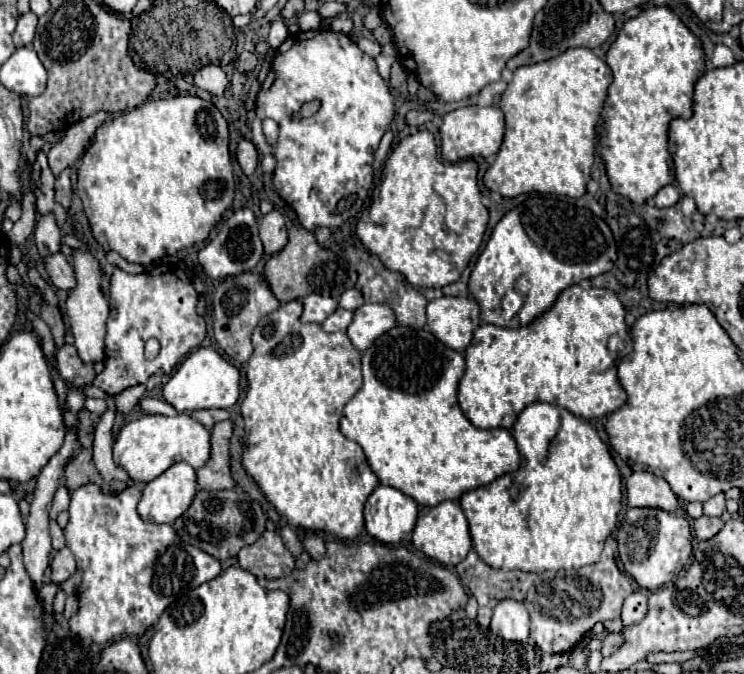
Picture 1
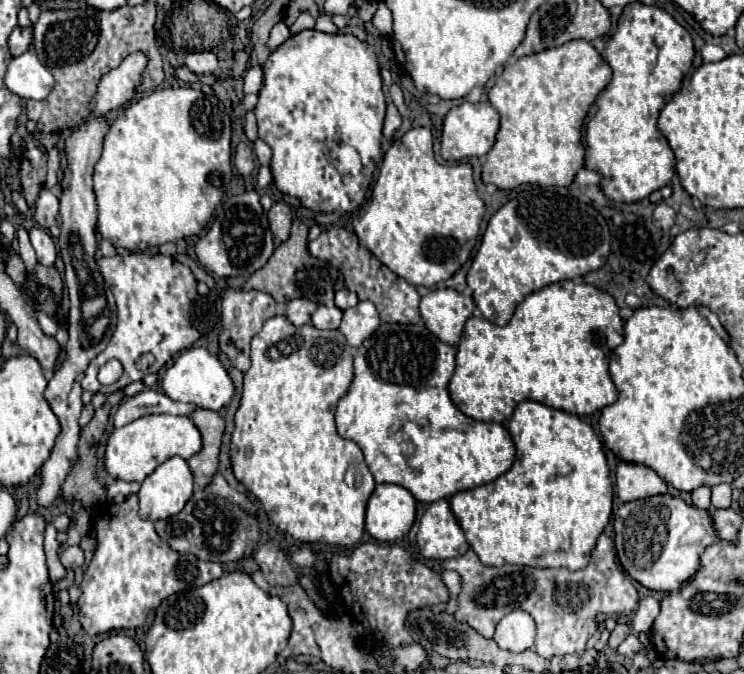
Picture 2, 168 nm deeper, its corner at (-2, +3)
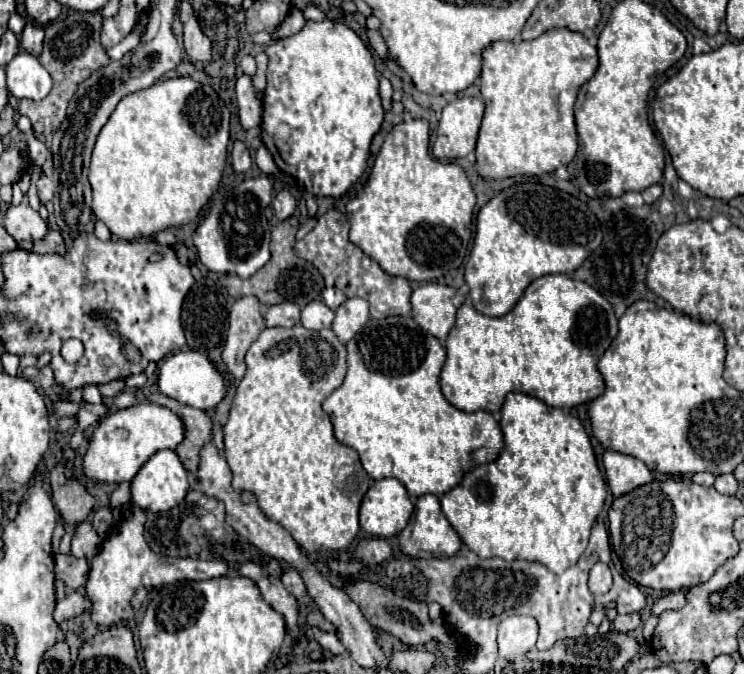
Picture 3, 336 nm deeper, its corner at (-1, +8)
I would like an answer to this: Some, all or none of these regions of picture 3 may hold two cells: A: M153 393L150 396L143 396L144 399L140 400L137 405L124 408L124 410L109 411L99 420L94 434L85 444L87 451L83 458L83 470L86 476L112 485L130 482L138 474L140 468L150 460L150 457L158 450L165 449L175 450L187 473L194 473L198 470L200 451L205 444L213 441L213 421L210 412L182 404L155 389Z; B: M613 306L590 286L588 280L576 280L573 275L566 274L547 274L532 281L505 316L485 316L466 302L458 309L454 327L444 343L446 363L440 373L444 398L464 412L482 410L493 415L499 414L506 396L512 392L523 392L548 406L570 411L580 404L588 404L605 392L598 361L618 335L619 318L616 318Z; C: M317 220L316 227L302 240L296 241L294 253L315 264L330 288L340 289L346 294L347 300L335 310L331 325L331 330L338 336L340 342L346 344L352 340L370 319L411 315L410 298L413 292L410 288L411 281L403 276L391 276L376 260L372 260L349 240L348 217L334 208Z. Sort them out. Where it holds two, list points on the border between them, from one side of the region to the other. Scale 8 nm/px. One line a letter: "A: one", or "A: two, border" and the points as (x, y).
A: two, border (143, 399), (171, 409), (181, 420), (185, 429), (185, 436), (175, 449)
B: one
C: two, border (347, 299), (355, 296), (363, 297), (369, 304), (371, 318)

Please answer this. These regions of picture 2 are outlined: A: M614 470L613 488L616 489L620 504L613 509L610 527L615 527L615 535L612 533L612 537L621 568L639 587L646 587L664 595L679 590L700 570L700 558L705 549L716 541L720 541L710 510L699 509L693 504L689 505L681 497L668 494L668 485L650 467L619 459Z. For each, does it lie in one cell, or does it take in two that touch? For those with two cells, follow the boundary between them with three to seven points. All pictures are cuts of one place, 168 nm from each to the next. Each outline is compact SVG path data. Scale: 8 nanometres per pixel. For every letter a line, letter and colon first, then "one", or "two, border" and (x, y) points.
A: two, border (667, 494), (652, 494), (644, 498), (620, 503)

